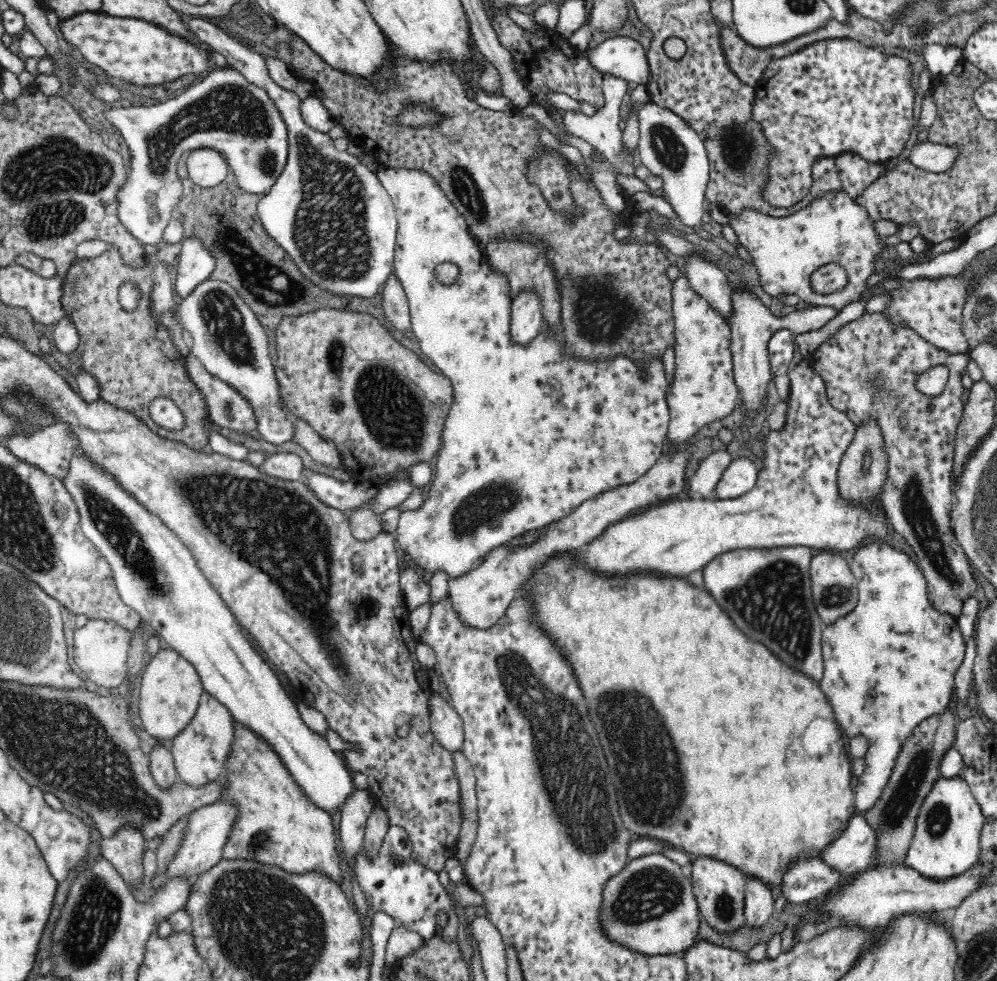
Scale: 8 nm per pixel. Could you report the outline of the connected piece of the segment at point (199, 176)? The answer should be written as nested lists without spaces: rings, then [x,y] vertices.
[[[204,146],[202,149],[193,150],[187,160],[189,180],[198,186],[216,186],[223,182],[230,172],[224,159]]]

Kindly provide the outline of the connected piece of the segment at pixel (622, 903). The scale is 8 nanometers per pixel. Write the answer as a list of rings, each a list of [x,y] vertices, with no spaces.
[[[646,854],[629,860],[600,888],[596,932],[609,944],[648,956],[678,954],[692,944],[698,930],[699,906],[687,870],[670,858]]]

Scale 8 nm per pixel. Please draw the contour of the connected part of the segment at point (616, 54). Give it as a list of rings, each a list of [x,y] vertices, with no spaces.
[[[630,37],[606,39],[594,48],[585,47],[580,56],[598,73],[646,84],[649,78],[647,54],[642,45]]]

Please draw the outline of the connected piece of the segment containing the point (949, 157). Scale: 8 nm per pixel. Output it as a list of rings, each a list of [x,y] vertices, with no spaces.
[[[915,144],[906,162],[914,168],[926,168],[934,173],[951,170],[958,162],[962,148],[958,145]]]

